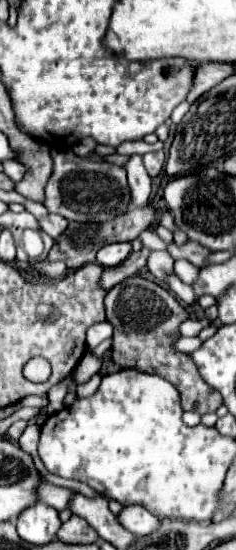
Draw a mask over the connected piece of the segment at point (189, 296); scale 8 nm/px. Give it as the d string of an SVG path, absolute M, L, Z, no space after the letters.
M175 272L167 274L165 284L167 284L167 288L169 288L179 300L183 300L185 304L193 304L193 302L195 302L195 300L193 300L193 290L191 290L189 286L185 286L185 284L179 280L179 276L177 276Z

